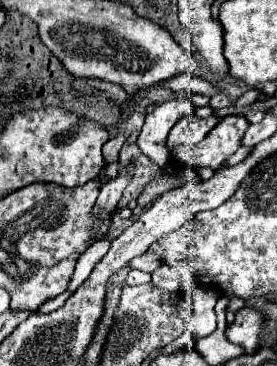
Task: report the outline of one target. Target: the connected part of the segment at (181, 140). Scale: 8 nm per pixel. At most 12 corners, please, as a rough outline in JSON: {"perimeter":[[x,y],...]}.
{"perimeter":[[187,114],[171,128],[167,146],[197,144],[219,118]]}

